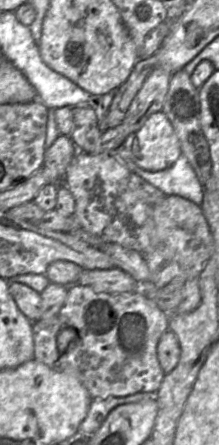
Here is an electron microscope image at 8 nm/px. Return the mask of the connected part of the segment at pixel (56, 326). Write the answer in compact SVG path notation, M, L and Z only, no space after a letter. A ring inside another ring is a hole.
M74 284L68 287L68 294L65 304L60 311L50 319L38 320L33 322L33 340L34 340L34 359L42 362L59 372L70 374L76 377L83 386L87 389L92 399L95 398L108 398L108 397L125 397L135 393L154 393L159 390L161 383L164 379L165 373L160 366L157 357L157 345L162 334L169 329L169 314L163 312L152 300L150 300L142 290L126 293L106 293L96 292L89 286L82 286ZM67 327L74 328L78 337L75 341L71 342L68 349L61 353L57 347L57 336L59 332Z

